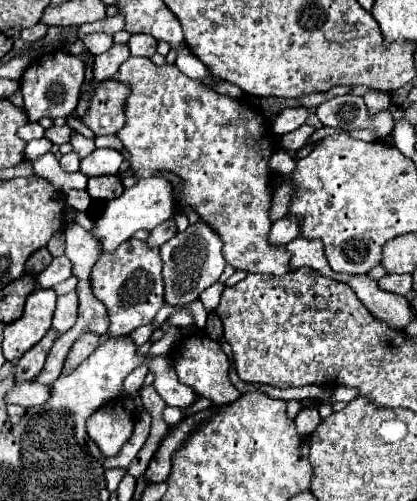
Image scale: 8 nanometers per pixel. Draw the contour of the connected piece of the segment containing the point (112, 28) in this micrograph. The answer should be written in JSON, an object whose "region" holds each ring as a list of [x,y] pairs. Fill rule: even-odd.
{"region":[[[112,16],[101,21],[93,23],[85,23],[79,27],[80,35],[83,33],[83,38],[87,34],[96,33],[105,30],[108,35],[114,35],[116,32],[124,30],[125,20],[122,16]]]}

